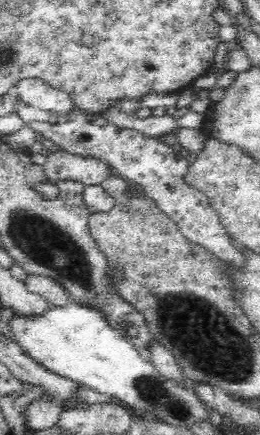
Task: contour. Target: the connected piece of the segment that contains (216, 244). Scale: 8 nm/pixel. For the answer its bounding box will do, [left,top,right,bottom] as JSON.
[16,100,243,267]

